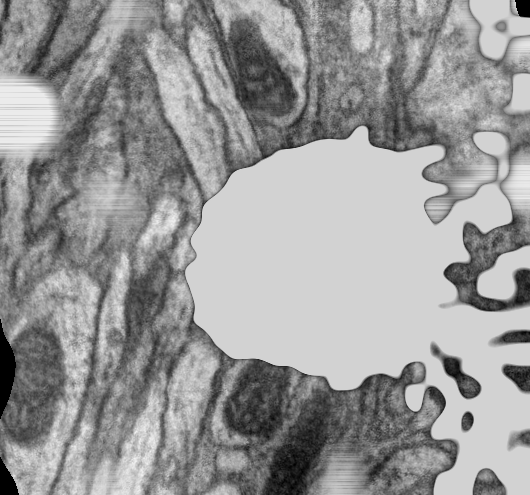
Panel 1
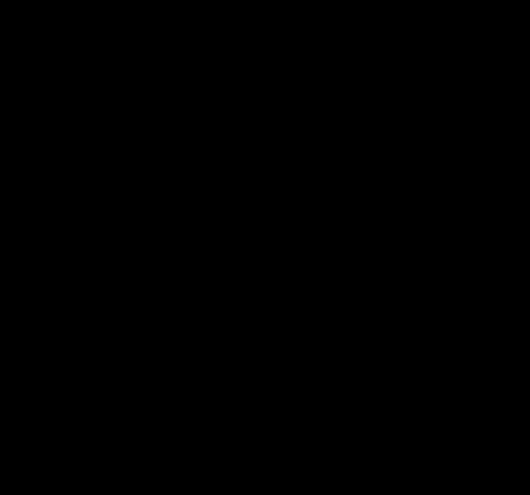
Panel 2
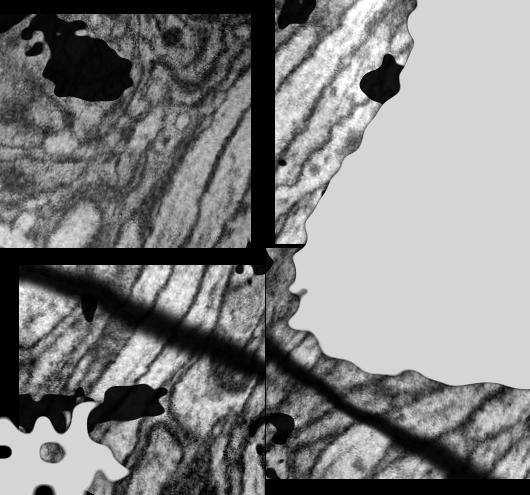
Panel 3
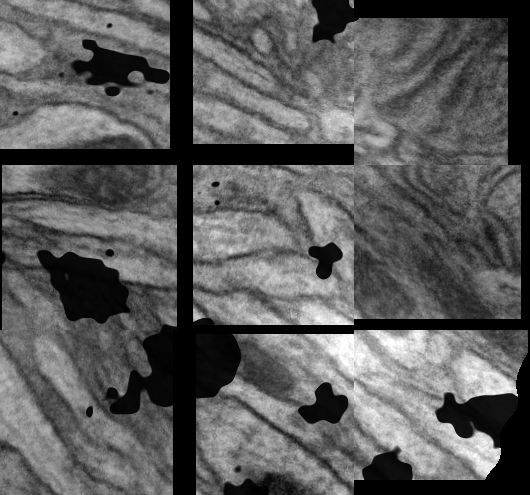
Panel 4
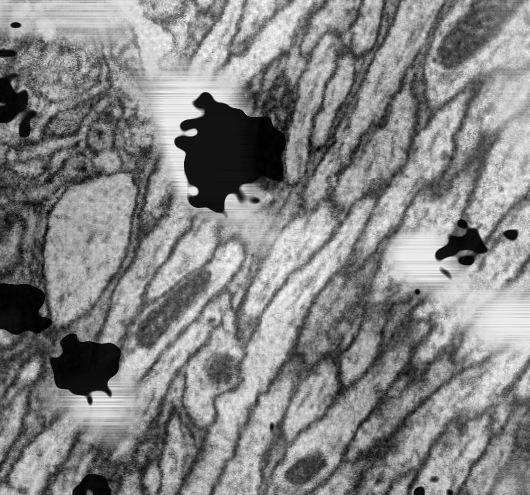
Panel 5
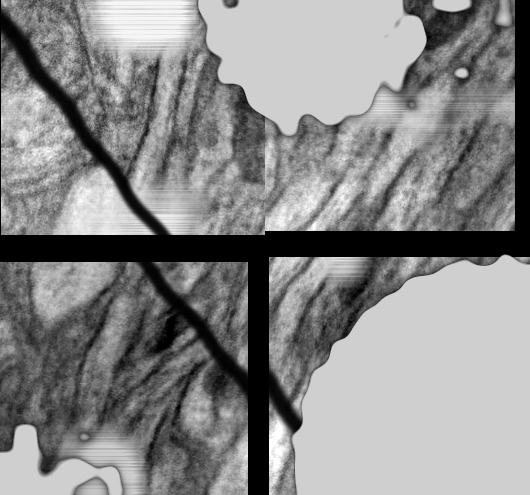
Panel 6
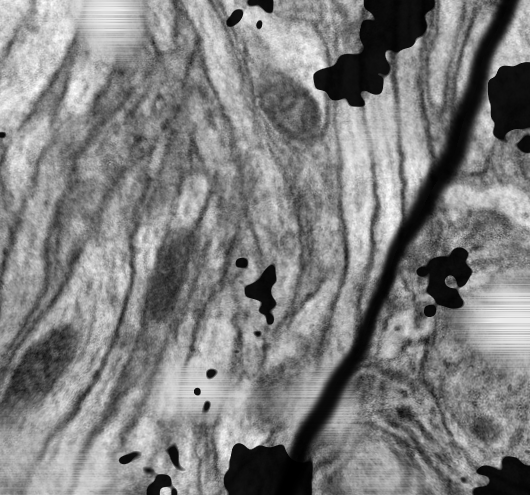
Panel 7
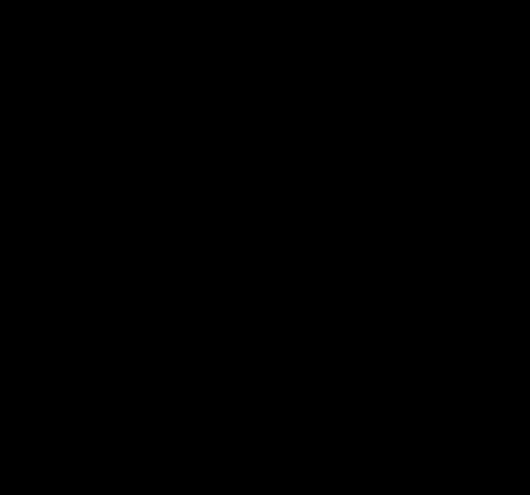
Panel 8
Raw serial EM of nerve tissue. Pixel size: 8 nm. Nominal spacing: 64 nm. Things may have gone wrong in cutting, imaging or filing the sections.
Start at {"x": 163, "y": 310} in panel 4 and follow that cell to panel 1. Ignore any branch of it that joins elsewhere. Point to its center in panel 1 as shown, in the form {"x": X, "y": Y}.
{"x": 153, "y": 239}

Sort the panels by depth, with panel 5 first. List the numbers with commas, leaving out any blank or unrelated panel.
5, 6, 3, 7, 4, 1

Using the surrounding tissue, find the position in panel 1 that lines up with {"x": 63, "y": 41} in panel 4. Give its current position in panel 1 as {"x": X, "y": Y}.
{"x": 358, "y": 0}

